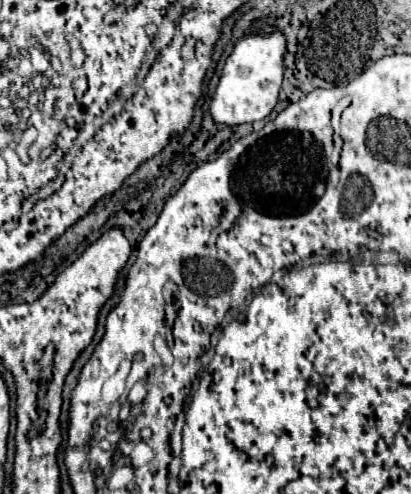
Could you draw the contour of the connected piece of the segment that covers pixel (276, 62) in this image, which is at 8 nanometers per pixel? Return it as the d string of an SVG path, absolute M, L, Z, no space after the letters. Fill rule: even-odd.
M273 28L271 34L251 32L245 38L241 38L233 46L233 52L227 56L219 76L219 84L211 98L209 114L213 122L225 126L239 126L269 116L279 98L285 52L287 52L287 38L279 28Z

